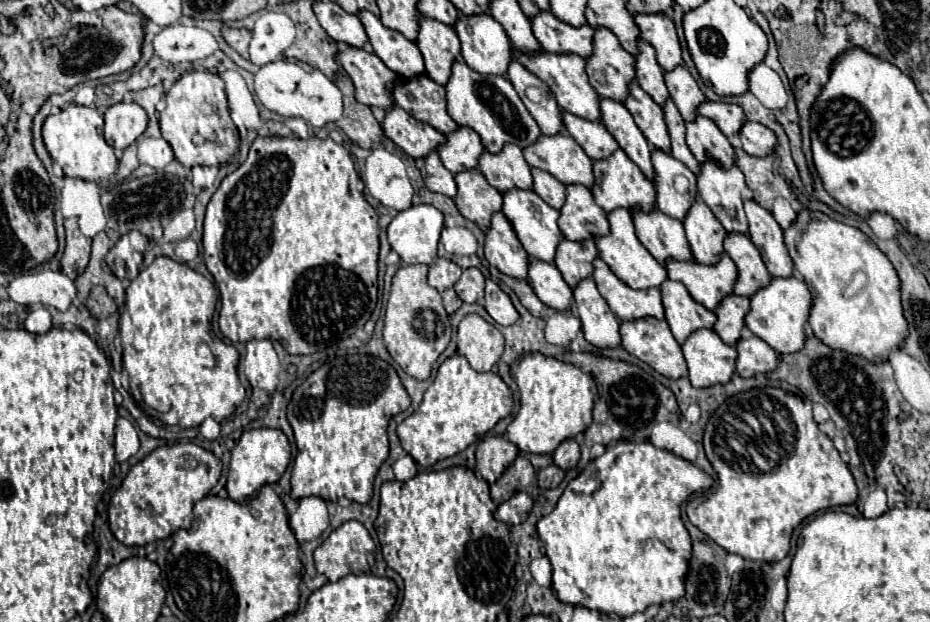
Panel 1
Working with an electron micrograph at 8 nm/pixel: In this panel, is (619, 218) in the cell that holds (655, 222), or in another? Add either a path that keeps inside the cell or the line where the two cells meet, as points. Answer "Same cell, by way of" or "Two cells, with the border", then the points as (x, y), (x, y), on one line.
Two cells, with the border (632, 212), (636, 235), (640, 243), (648, 249), (652, 257), (662, 267), (666, 268)

